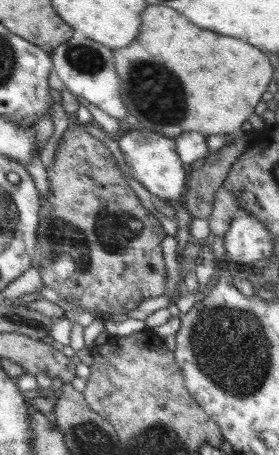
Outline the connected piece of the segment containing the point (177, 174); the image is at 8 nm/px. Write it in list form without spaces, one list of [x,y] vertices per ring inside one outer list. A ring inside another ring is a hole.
[[[140,130],[140,132],[130,132],[122,136],[118,145],[120,145],[126,165],[131,170],[132,177],[142,184],[153,199],[177,201],[183,198],[187,188],[186,172],[184,164],[178,157],[173,138],[154,134],[150,130]]]

